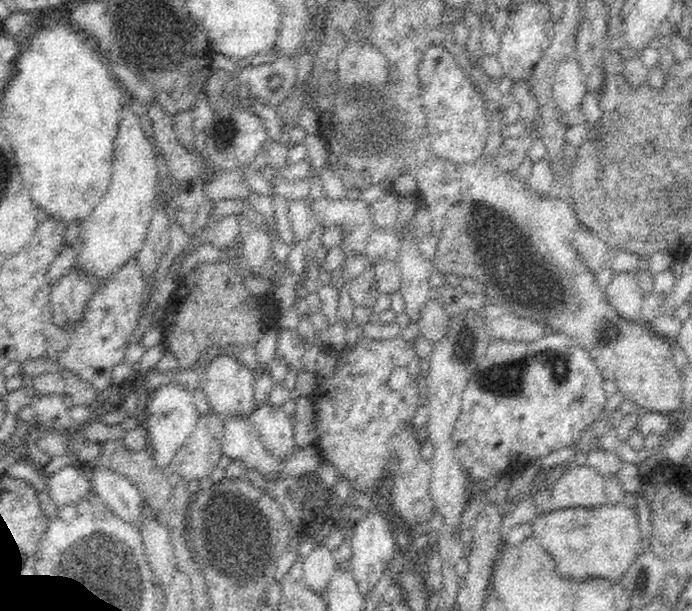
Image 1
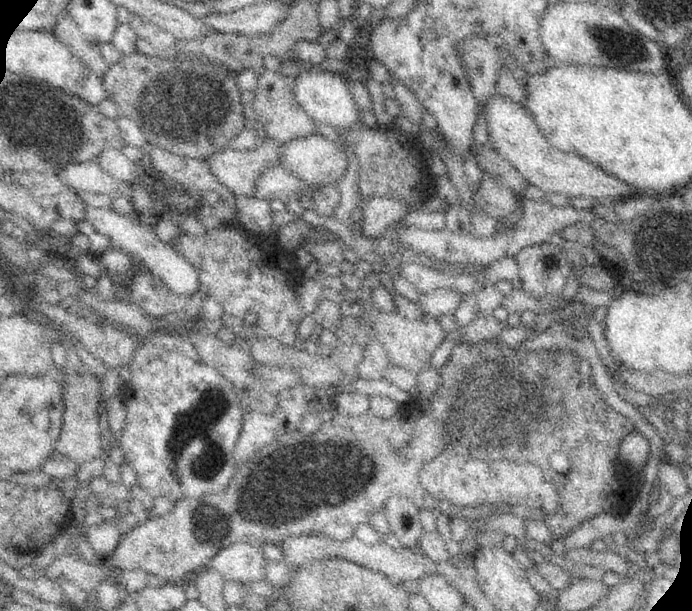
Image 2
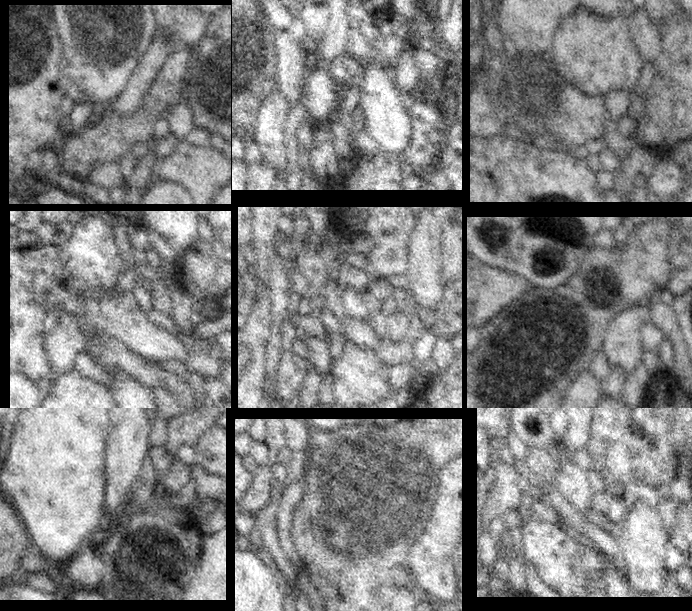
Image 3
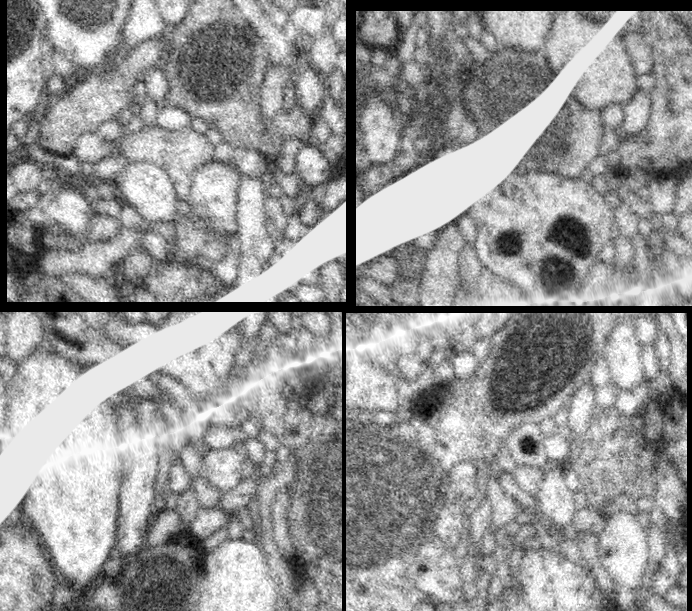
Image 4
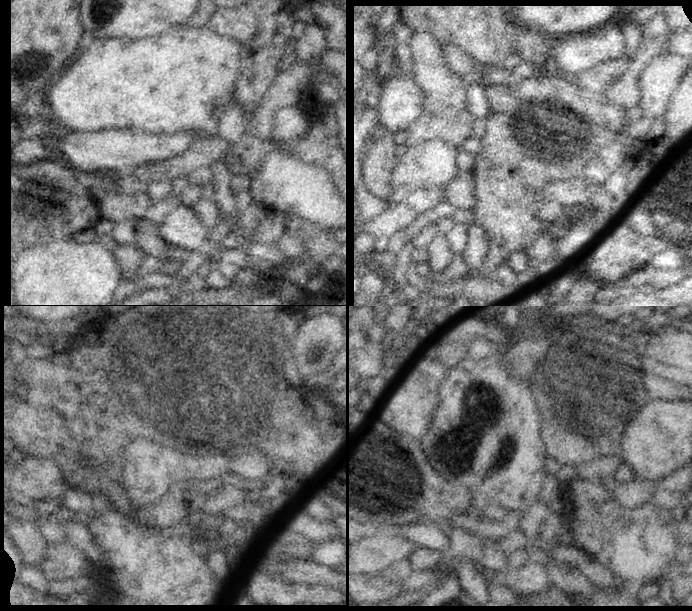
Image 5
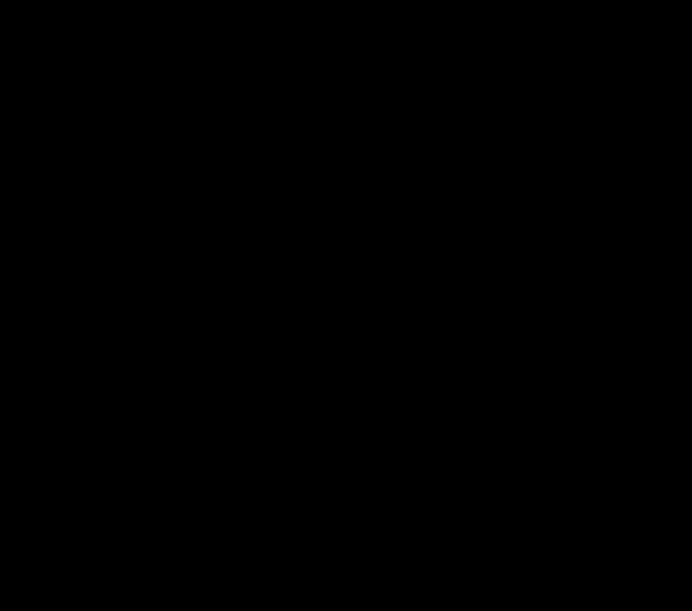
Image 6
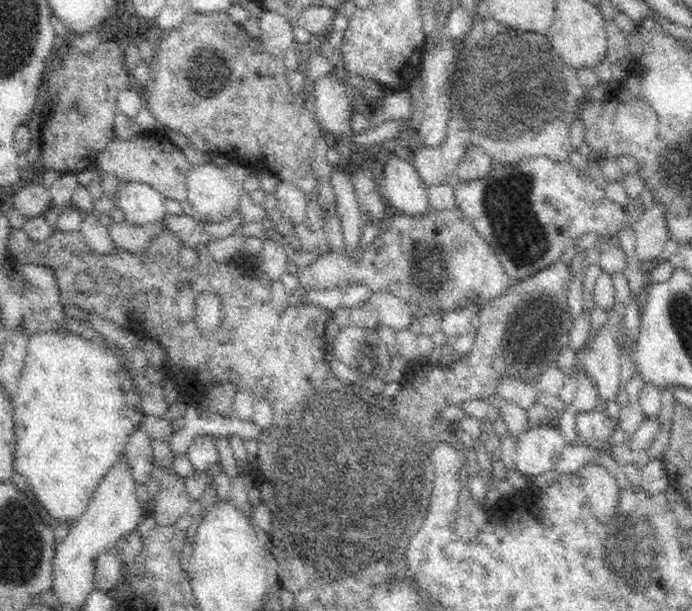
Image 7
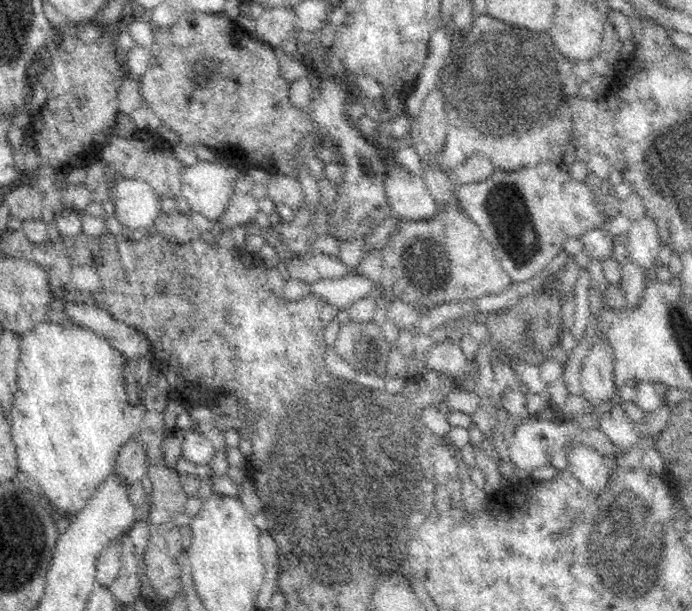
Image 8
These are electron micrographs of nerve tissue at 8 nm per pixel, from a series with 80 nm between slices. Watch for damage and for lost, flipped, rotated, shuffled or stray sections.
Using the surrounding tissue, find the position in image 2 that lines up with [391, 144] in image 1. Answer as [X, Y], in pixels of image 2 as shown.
[472, 416]

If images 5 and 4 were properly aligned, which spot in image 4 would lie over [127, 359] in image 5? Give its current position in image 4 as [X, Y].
[330, 549]

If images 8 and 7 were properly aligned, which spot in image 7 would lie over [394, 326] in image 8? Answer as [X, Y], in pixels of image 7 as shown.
[394, 326]

